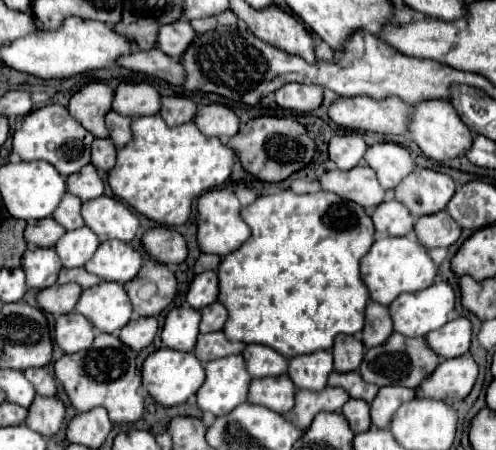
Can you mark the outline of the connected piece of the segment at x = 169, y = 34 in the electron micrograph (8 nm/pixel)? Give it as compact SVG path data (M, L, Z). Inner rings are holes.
M188 20L164 24L164 26L160 26L158 48L162 52L166 52L168 56L180 60L180 54L184 54L184 50L188 48L188 42L192 42L194 36L196 36L196 32L192 30Z

